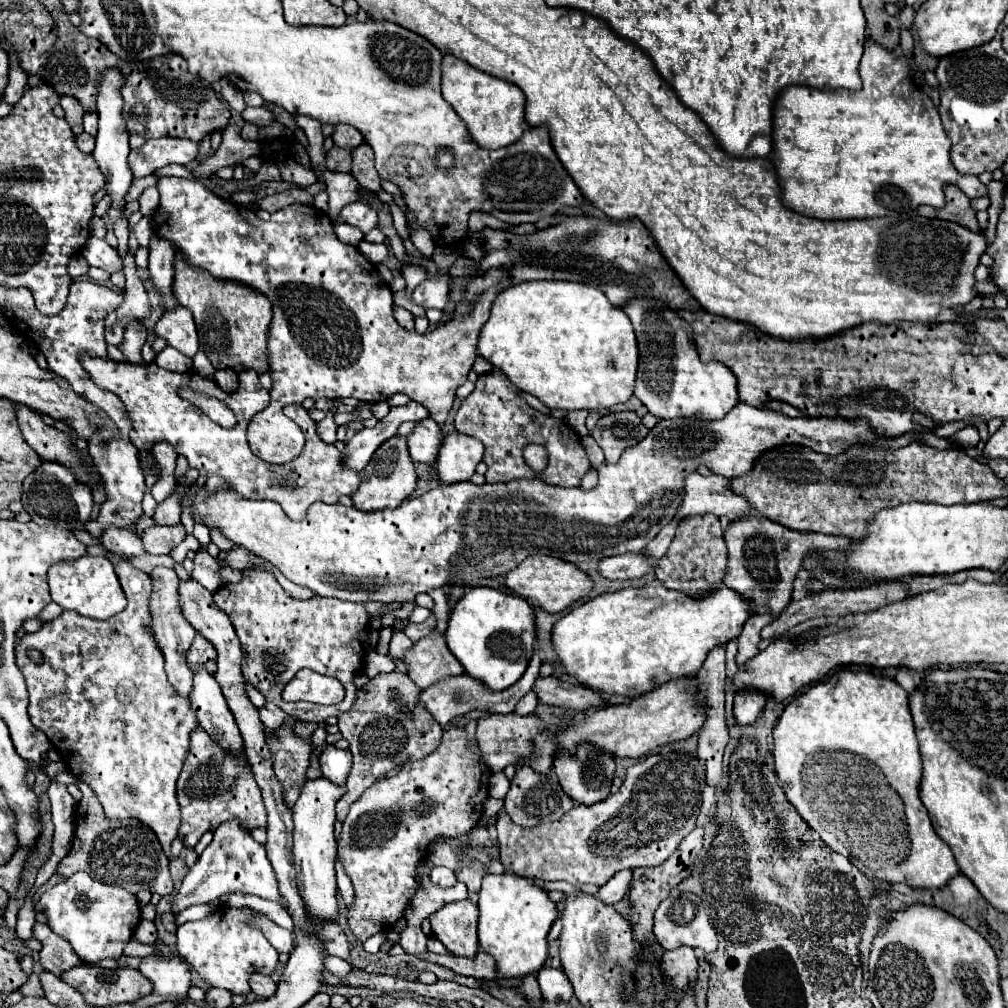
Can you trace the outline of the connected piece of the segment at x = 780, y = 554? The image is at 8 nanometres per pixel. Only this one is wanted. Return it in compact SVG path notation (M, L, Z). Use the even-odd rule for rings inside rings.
M751 516L739 522L731 522L725 532L725 542L729 548L729 566L725 572L725 586L741 594L747 602L757 602L757 606L769 606L771 610L767 614L749 614L747 622L743 624L743 632L739 634L739 652L737 652L737 664L745 664L749 658L753 658L759 650L759 632L763 626L767 626L775 616L783 612L783 608L791 602L793 594L793 582L797 578L797 572L801 568L801 562L809 550L825 548L835 550L847 546L851 540L843 536L827 536L827 534L803 534L789 528L783 528L781 524L775 524L773 520Z

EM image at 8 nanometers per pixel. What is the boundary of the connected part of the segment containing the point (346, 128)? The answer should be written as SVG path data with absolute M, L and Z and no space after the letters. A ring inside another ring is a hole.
M339 124L335 126L333 130L333 144L339 146L339 148L347 148L347 150L353 150L357 148L359 144L363 144L363 136L349 124Z

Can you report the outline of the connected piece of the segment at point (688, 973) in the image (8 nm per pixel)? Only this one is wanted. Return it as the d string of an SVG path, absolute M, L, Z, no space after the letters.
M681 946L677 950L663 954L663 972L675 990L693 986L697 980L697 958L691 946Z

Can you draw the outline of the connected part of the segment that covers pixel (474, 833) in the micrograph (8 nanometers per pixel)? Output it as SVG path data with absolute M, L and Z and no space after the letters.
M475 826L469 834L463 834L455 840L437 840L429 846L429 854L427 858L437 864L437 866L445 866L449 870L455 872L457 880L463 882L469 892L479 892L481 890L481 880L483 876L487 874L503 874L503 864L499 860L499 850L497 850L497 844L493 844L491 836L489 836L489 830L485 826Z

